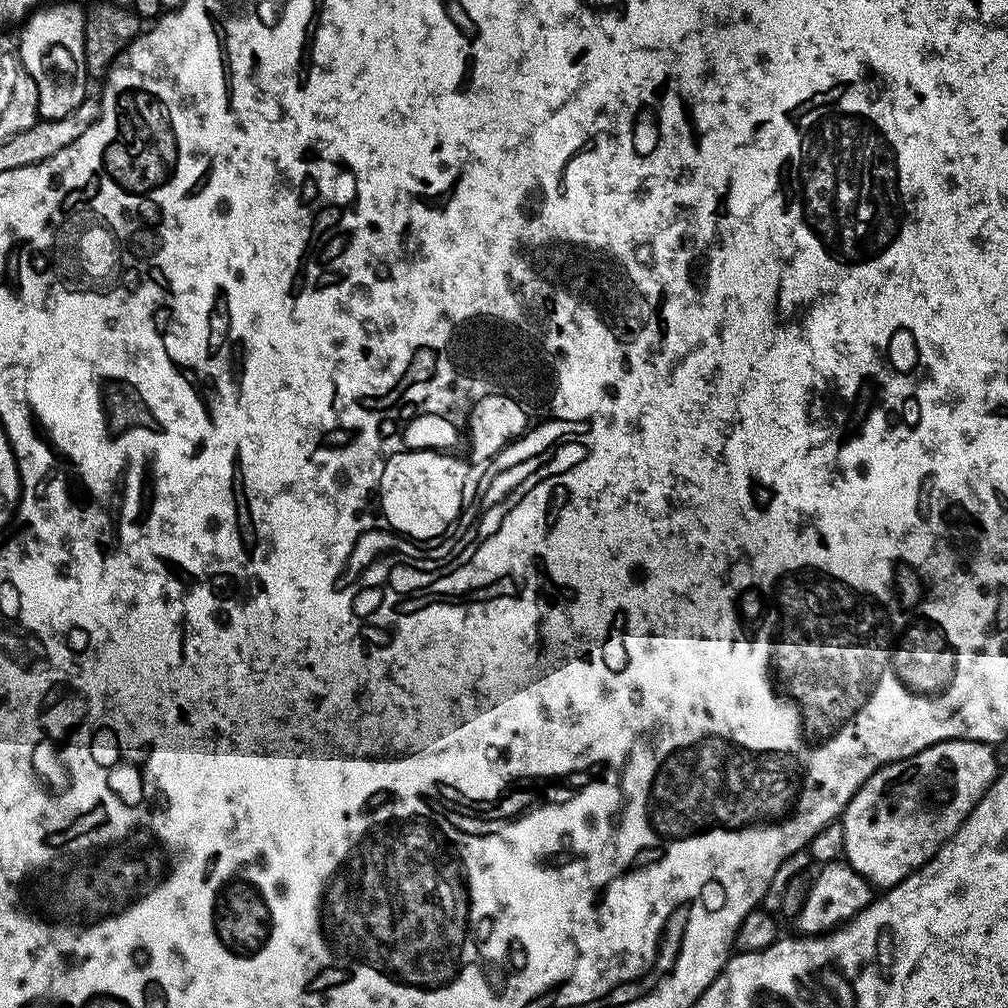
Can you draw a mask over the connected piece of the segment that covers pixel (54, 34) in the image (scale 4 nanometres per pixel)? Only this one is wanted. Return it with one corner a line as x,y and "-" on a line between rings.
76,4
41,6
23,21
18,43
20,57
34,78
38,90
38,113
45,120
66,118
89,95
90,77
86,66
84,18
86,12

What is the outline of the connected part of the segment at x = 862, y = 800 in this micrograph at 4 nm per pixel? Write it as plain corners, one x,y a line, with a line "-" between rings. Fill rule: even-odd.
943,740
941,744
930,746
926,750
922,750
916,756
910,757
908,760
898,760
894,764
885,764
883,768
879,768
868,781
859,788
854,794
854,798
844,808
842,823
844,826
844,855
843,859
855,872
862,874
868,880
868,883
880,890
893,888
898,882
902,882
912,872
919,870
923,864
939,850
944,843
950,839
964,819
967,818
975,808
976,804
984,797
988,787
998,775
998,761
993,745
981,744
979,740

